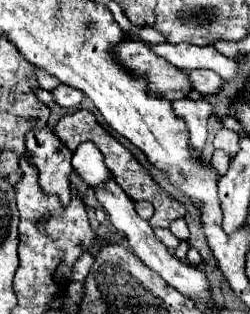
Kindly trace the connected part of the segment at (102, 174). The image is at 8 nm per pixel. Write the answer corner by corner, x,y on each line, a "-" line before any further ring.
82,143
80,149
76,149
72,157
74,171
80,175
82,181
86,181
92,189
98,189
106,181
110,181
110,171
104,165
102,153
92,143

